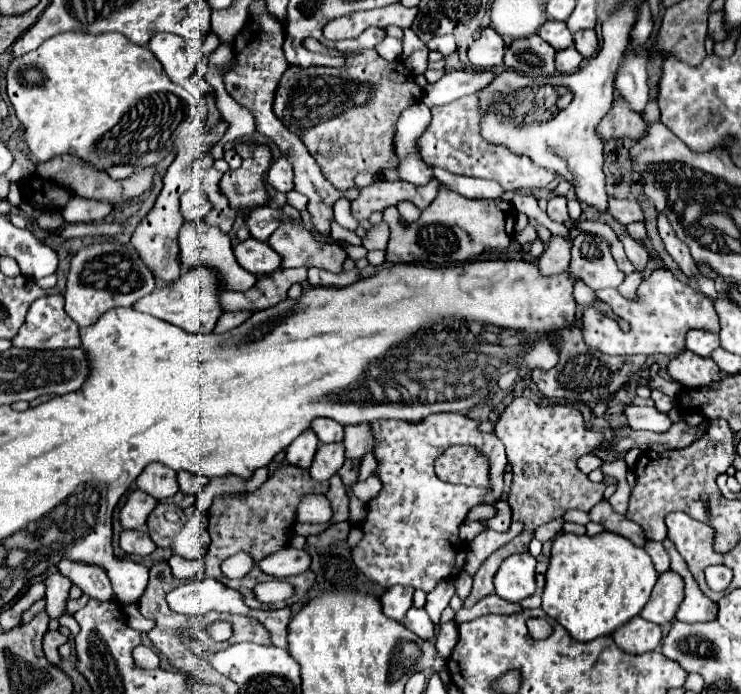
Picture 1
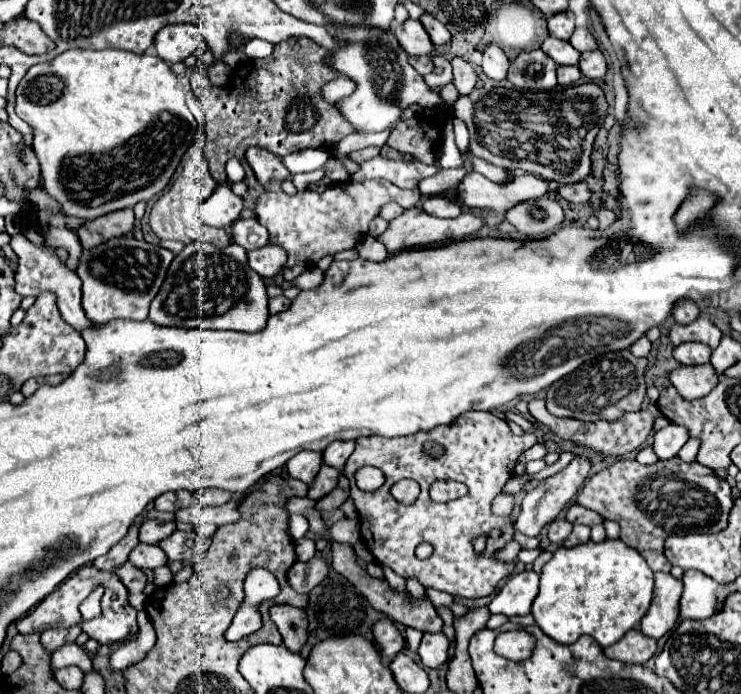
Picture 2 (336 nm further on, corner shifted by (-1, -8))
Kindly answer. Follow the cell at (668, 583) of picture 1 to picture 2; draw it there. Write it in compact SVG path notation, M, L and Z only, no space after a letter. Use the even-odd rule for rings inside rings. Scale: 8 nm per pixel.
M655 572L655 594L651 608L641 620L641 632L659 640L667 634L679 618L679 600L683 594L683 582L671 574Z

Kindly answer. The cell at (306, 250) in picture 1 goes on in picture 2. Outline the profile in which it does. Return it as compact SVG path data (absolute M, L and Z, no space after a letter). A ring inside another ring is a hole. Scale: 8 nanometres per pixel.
M375 178L363 182L339 182L327 188L327 192L317 194L311 190L287 196L285 192L267 190L257 200L255 212L259 222L269 230L269 242L287 250L287 266L311 266L323 256L333 256L341 250L355 248L357 242L367 234L369 222L379 216L381 206L397 202L403 208L413 208L421 200L419 190L403 190L395 184Z

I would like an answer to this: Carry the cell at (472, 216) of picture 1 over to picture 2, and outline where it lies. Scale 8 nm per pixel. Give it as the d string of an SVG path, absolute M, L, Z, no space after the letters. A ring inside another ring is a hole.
M411 208L389 222L389 228L379 236L379 242L387 248L389 254L397 254L403 248L429 248L429 246L443 244L449 240L463 240L463 238L475 236L481 228L483 228L483 220L475 216L473 212L463 212L453 220L443 220L443 218L425 214L421 208Z

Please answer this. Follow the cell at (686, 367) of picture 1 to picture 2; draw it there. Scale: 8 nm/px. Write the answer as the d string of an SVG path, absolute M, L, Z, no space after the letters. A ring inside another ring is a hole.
M711 364L701 366L679 366L669 374L671 384L685 400L707 396L719 382L719 374Z

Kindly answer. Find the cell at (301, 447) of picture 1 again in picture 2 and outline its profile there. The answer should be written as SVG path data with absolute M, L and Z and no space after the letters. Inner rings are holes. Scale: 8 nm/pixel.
M299 452L299 456L293 456L287 462L287 470L291 478L297 478L301 482L311 484L321 468L321 454L319 452Z

